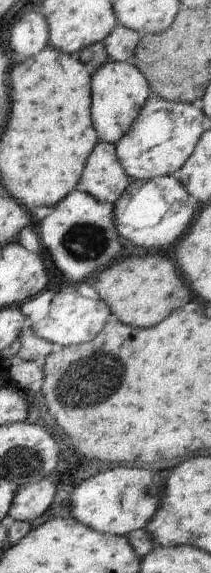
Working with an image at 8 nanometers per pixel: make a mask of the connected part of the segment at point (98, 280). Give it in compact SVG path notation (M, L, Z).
M164 255L120 257L116 263L108 265L108 269L100 269L94 280L94 289L99 298L107 302L113 318L133 328L154 327L174 309L192 299L192 293L180 276L177 264L172 257Z

